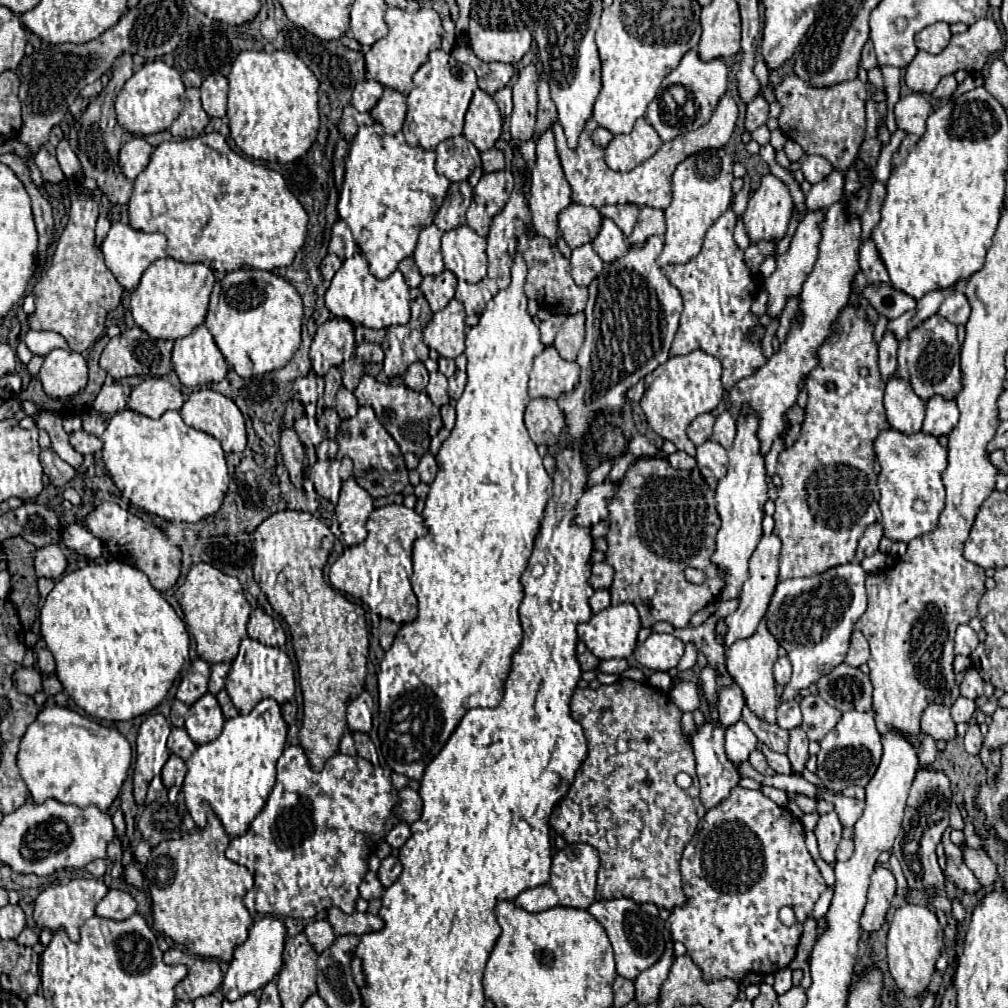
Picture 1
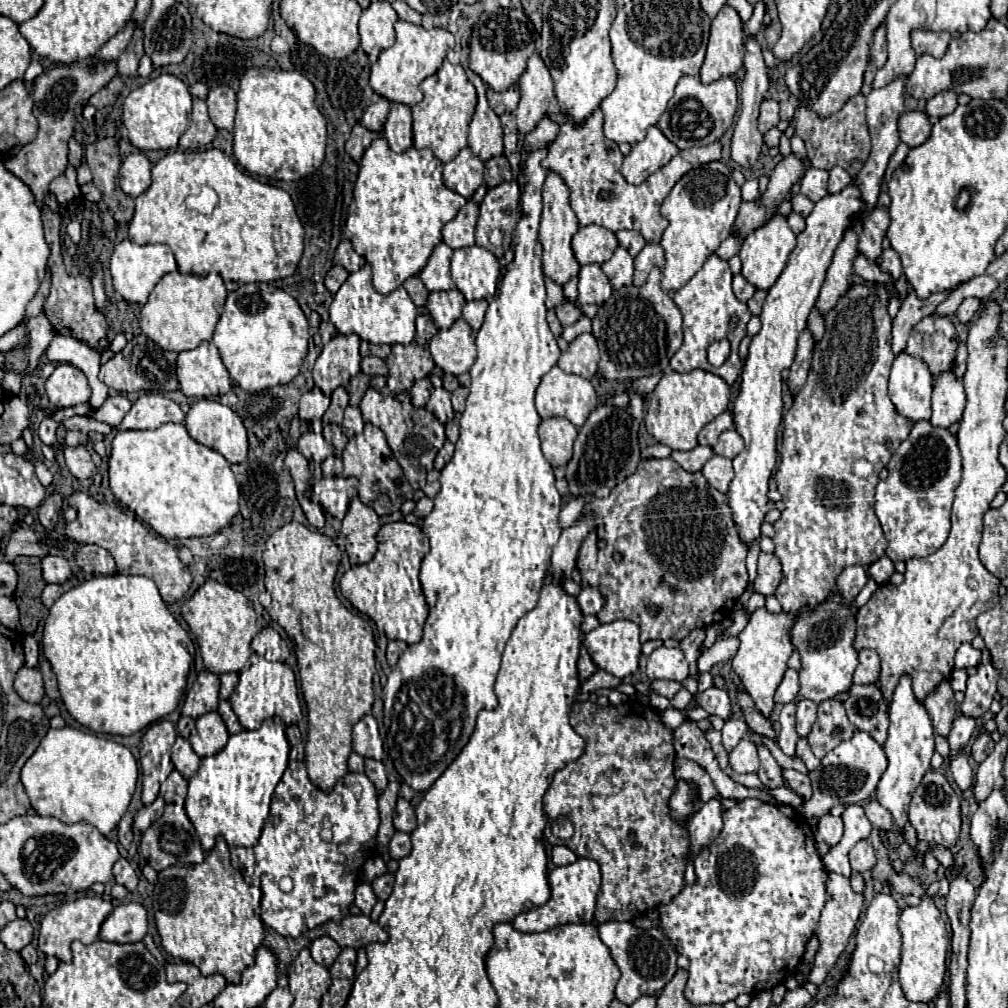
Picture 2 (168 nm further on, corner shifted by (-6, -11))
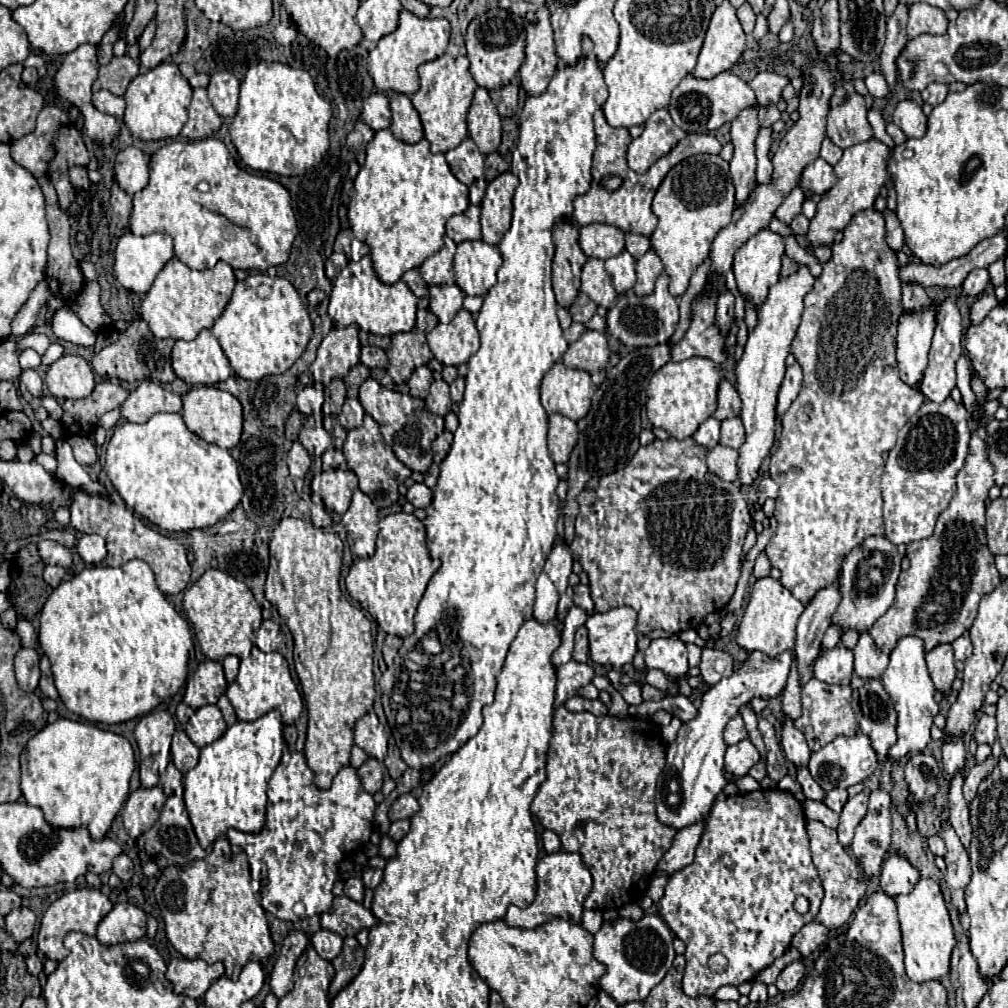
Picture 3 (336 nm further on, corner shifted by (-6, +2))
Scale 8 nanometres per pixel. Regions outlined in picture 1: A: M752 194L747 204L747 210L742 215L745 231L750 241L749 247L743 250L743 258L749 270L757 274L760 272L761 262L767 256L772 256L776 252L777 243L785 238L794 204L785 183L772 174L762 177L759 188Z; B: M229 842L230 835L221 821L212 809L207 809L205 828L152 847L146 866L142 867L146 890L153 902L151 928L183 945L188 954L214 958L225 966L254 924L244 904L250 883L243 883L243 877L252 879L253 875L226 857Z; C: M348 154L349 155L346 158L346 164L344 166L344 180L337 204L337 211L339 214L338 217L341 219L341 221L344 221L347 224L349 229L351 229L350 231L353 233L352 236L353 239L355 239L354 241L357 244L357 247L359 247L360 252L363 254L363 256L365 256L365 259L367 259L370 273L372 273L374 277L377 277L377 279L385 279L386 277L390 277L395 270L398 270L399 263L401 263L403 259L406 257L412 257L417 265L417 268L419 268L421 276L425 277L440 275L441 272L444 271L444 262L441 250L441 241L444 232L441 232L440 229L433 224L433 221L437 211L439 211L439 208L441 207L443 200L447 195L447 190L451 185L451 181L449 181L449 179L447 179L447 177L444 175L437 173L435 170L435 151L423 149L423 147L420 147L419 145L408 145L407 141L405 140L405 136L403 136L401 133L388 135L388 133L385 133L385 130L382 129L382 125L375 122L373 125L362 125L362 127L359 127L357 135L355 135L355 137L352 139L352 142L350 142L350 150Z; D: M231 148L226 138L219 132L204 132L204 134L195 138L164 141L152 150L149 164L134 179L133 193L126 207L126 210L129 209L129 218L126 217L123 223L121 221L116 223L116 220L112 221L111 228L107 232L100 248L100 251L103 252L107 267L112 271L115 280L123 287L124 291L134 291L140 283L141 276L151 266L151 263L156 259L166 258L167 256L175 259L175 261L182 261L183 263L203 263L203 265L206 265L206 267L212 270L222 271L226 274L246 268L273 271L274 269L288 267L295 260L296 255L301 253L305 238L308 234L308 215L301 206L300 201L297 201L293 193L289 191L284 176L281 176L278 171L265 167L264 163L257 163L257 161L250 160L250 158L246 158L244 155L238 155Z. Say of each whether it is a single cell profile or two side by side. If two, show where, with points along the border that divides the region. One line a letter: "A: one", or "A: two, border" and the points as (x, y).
A: two, border (776, 243), (773, 240), (758, 240), (750, 244)
B: one
C: two, border (432, 224), (428, 224), (420, 231), (412, 256)
D: two, border (126, 219), (132, 228), (145, 232), (159, 231), (166, 238), (165, 250), (168, 255)

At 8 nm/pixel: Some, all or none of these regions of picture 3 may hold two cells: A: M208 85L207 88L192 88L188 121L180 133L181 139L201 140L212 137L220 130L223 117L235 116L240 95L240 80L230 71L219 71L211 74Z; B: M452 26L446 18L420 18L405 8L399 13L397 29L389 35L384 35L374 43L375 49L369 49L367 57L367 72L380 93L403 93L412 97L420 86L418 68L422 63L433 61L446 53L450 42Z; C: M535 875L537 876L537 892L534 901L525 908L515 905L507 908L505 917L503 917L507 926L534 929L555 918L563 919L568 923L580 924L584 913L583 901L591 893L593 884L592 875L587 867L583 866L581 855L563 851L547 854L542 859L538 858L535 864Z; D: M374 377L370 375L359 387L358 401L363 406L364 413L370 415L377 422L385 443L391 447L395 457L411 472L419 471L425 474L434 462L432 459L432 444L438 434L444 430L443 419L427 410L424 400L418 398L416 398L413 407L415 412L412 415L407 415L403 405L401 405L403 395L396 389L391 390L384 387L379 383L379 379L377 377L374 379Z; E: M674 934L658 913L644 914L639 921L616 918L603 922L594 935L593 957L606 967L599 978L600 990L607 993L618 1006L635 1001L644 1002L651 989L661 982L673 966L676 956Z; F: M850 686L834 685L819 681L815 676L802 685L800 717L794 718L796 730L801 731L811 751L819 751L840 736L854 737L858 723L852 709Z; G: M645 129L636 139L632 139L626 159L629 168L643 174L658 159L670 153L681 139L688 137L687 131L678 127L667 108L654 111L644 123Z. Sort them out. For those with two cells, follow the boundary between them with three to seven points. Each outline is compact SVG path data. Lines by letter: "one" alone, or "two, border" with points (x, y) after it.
A: two, border (206, 88), (208, 99), (221, 118)
B: one
C: one
D: one
E: one
F: one
G: one

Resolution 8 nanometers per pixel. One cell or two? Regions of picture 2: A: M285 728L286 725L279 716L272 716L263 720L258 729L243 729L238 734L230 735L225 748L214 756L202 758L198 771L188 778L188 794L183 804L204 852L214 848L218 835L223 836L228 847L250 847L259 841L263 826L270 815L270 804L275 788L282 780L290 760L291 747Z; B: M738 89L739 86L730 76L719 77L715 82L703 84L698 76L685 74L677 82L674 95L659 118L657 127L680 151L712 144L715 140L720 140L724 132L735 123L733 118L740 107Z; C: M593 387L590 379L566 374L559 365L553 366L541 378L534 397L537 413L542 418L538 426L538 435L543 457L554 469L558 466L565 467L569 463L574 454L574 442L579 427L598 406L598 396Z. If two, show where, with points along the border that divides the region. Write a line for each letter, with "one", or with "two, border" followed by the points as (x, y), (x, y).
A: one
B: one
C: two, border (542, 419), (559, 415), (566, 417), (577, 429)

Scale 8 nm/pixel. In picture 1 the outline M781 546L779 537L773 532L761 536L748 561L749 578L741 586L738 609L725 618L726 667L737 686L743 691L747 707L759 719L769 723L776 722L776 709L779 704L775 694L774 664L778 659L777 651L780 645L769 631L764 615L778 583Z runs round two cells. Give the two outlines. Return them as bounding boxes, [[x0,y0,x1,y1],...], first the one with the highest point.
[[724,532,781,648],[726,618,779,723]]

